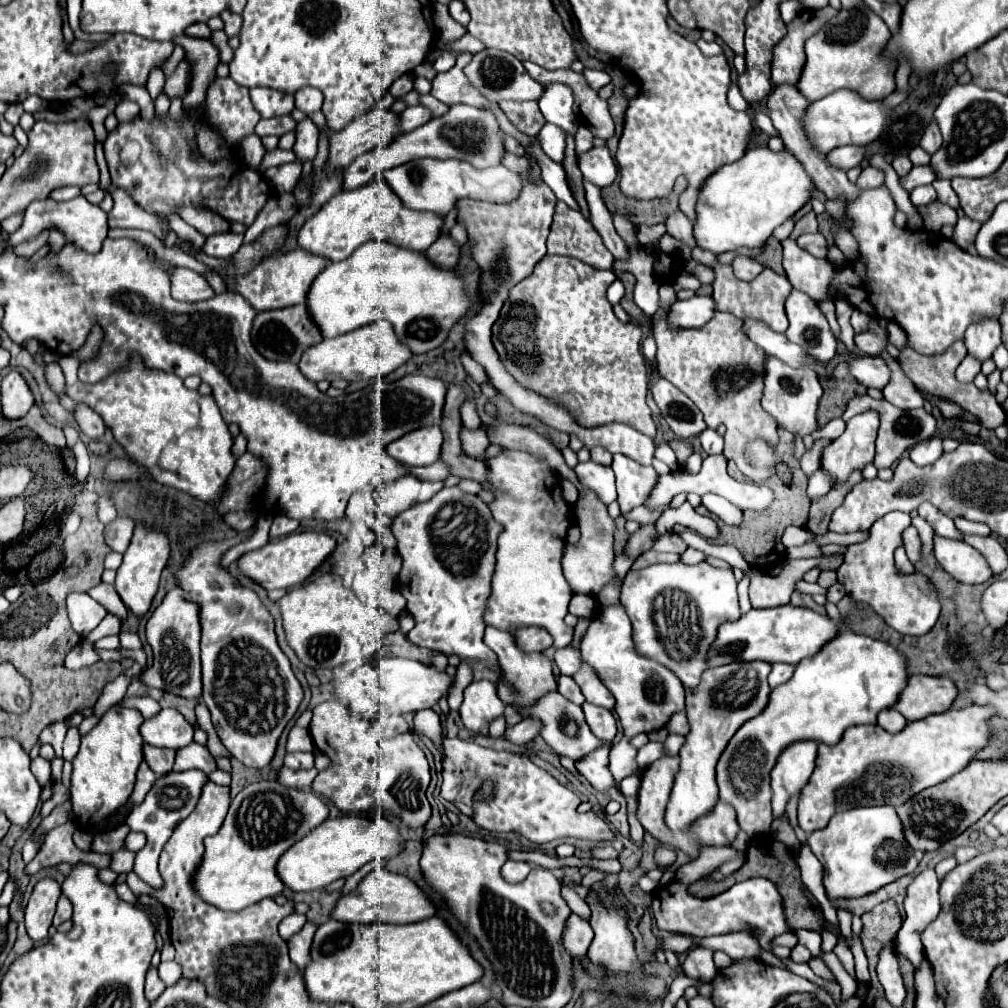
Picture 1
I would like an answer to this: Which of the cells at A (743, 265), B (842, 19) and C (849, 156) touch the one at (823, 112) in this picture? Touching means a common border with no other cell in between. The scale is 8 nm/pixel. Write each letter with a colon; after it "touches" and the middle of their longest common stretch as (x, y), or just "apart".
A: apart
B: touches (849, 90)
C: touches (845, 145)

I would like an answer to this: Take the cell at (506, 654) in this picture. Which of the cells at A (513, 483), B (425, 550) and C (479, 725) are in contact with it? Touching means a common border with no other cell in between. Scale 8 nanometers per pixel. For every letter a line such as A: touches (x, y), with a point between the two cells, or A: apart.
A: touches (499, 628)
B: touches (489, 647)
C: touches (499, 696)

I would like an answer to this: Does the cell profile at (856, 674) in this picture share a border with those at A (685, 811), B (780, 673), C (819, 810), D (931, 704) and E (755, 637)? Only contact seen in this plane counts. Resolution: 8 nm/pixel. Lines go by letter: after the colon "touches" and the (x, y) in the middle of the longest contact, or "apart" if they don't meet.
A: touches (731, 738)
B: touches (787, 681)
C: touches (846, 730)
D: touches (901, 691)
E: touches (819, 647)

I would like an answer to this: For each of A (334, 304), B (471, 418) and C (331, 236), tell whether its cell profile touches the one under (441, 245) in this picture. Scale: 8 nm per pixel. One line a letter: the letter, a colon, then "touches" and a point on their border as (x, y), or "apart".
A: touches (435, 263)
B: apart
C: touches (431, 244)

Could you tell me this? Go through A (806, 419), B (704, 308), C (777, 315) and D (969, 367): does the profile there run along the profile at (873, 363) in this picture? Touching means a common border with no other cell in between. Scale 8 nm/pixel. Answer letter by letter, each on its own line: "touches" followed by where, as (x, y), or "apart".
A: apart
B: apart
C: apart
D: apart

